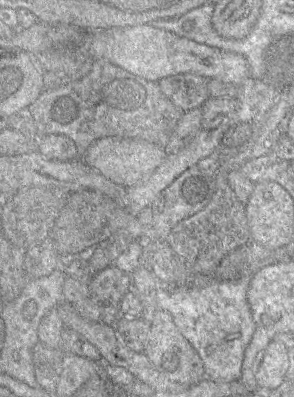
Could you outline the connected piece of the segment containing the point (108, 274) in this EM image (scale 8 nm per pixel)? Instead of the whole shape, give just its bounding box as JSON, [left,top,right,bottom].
[89,264,132,303]

